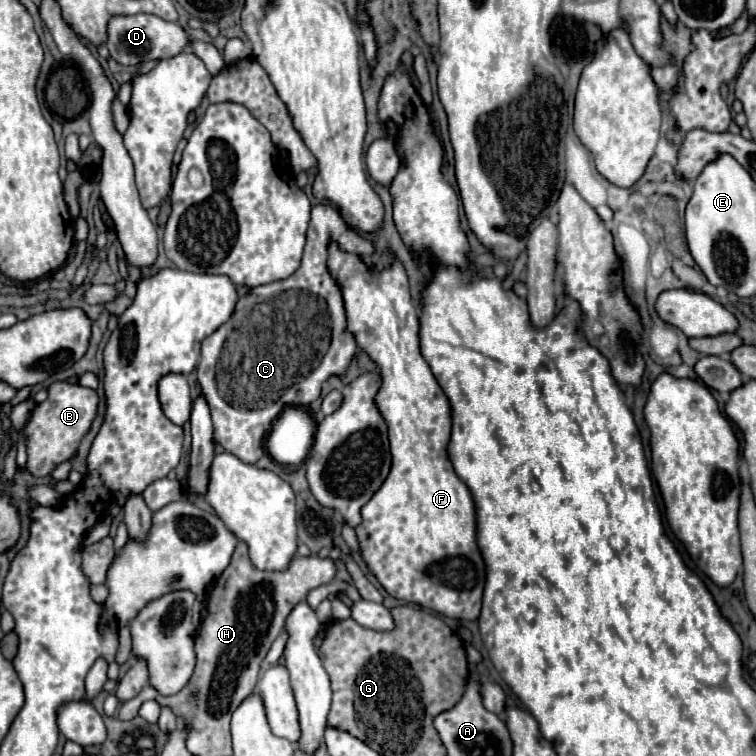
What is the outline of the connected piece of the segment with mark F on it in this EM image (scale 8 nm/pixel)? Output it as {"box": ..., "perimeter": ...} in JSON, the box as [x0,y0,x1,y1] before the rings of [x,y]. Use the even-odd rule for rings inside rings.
{"box":[328,244,486,620],"perimeter":[[[330,244],[328,266],[342,286],[348,330],[356,336],[358,346],[380,366],[382,388],[376,396],[376,406],[388,422],[388,438],[392,446],[392,470],[384,486],[364,506],[362,524],[356,528],[364,562],[390,596],[436,610],[448,618],[476,620],[480,616],[486,584],[486,566],[476,544],[476,506],[468,486],[456,476],[448,458],[452,408],[420,352],[420,316],[408,292],[406,272],[402,264],[396,262],[390,270],[382,270],[378,276],[368,274],[360,258],[340,252],[336,244]]]}

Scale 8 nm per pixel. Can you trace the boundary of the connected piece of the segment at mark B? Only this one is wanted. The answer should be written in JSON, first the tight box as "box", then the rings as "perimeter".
{"box":[24,382,98,476],"perimeter":[[[54,382],[48,388],[48,398],[42,404],[36,404],[32,418],[24,428],[26,446],[28,446],[28,472],[34,476],[48,476],[56,464],[66,462],[76,450],[80,440],[90,430],[90,424],[96,416],[98,394],[82,384]]]}

